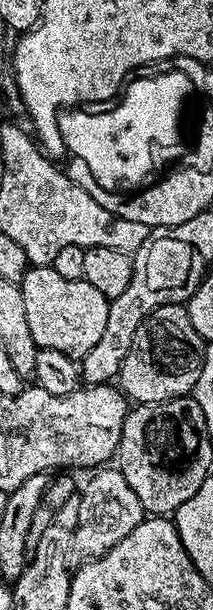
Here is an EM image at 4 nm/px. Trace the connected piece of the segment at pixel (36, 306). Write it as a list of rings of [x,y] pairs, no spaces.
[[[29,267],[18,284],[22,303],[26,303],[26,324],[37,349],[53,349],[67,357],[83,359],[90,347],[102,339],[110,301],[98,287],[90,287],[86,280],[62,279],[51,267]]]

